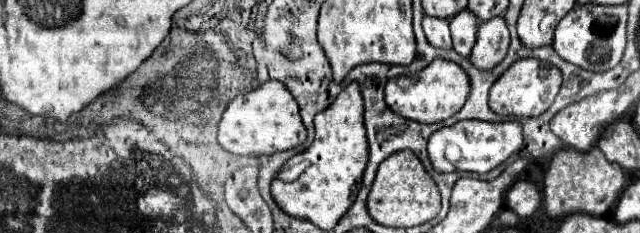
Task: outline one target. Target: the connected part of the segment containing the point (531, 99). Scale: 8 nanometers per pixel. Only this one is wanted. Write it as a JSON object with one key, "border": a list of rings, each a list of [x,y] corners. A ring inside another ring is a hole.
{"border":[[[519,59],[493,83],[489,91],[489,107],[493,113],[505,117],[539,117],[555,101],[559,87],[561,87],[559,69],[541,65],[537,59]]]}

